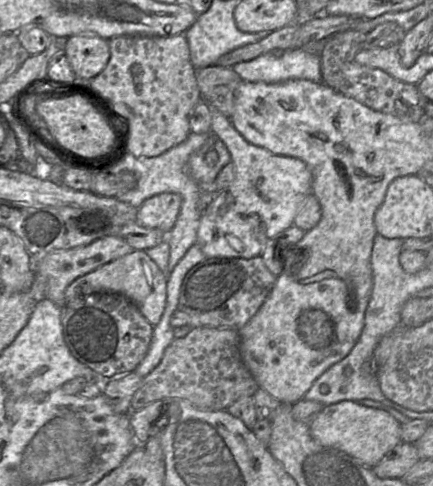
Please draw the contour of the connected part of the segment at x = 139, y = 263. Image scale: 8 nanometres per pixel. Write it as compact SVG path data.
M133 250L114 261L111 261L83 276L75 279L65 290L66 301L94 293L118 293L133 302L144 318L155 326L160 321L166 306L167 275L144 250Z

